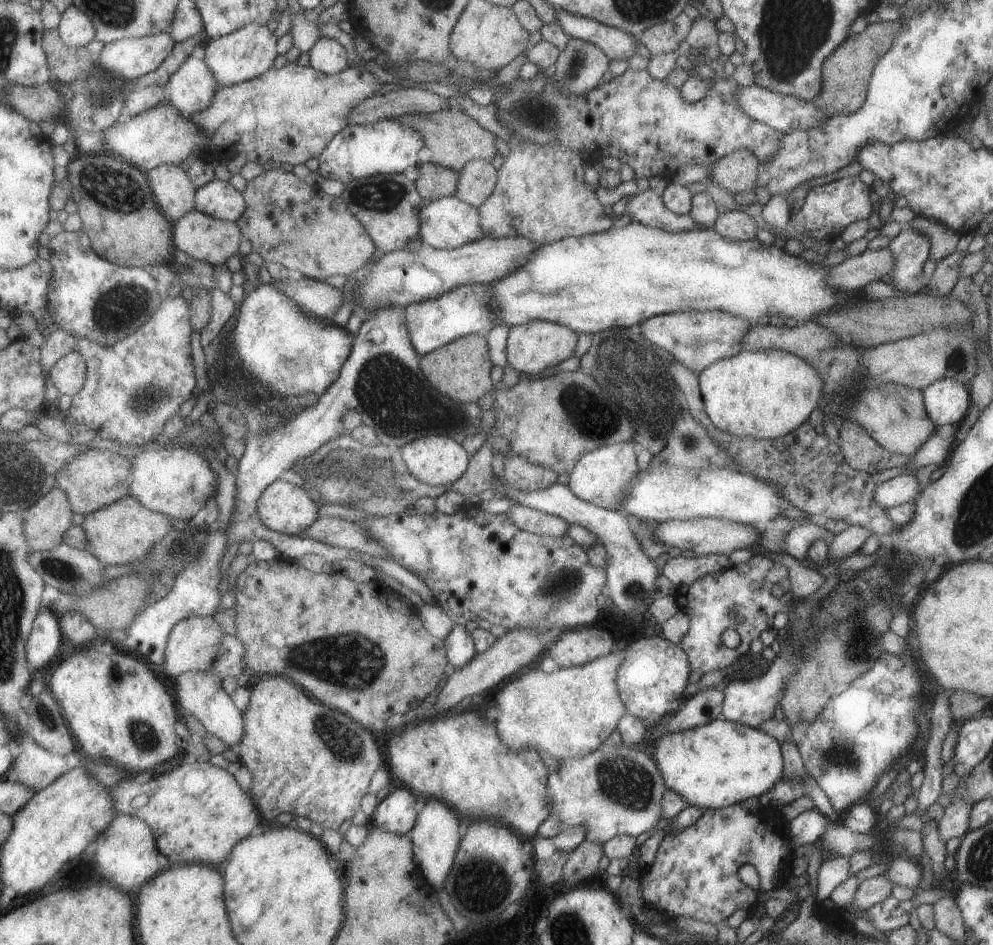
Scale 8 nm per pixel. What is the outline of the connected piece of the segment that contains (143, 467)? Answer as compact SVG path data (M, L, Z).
M185 447L145 451L131 460L131 496L137 497L147 508L165 513L175 520L195 520L208 505L208 500L218 492L219 476L214 472L208 458L201 453L194 454Z

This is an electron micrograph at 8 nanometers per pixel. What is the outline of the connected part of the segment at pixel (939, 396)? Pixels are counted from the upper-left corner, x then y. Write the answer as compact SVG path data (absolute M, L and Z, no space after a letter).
M951 379L933 381L922 390L925 414L937 425L958 427L971 406L968 386Z

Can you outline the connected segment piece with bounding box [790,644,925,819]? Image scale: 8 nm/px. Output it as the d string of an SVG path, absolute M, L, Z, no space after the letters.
M906 644L903 654L892 655L883 650L880 656L881 658L873 660L867 672L852 680L843 692L830 697L811 722L794 724L790 729L806 772L827 795L838 819L844 817L853 802L870 795L870 790L881 773L889 770L901 756L905 756L913 748L919 732L915 712L925 711L921 695L923 678L919 667L913 662L909 646Z

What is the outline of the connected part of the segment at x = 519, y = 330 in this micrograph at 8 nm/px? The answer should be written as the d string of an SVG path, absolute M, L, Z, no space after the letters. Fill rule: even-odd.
M532 320L522 325L515 325L510 329L507 338L507 362L523 374L539 374L545 368L561 364L563 360L575 356L579 333L575 332L569 325L546 320Z

